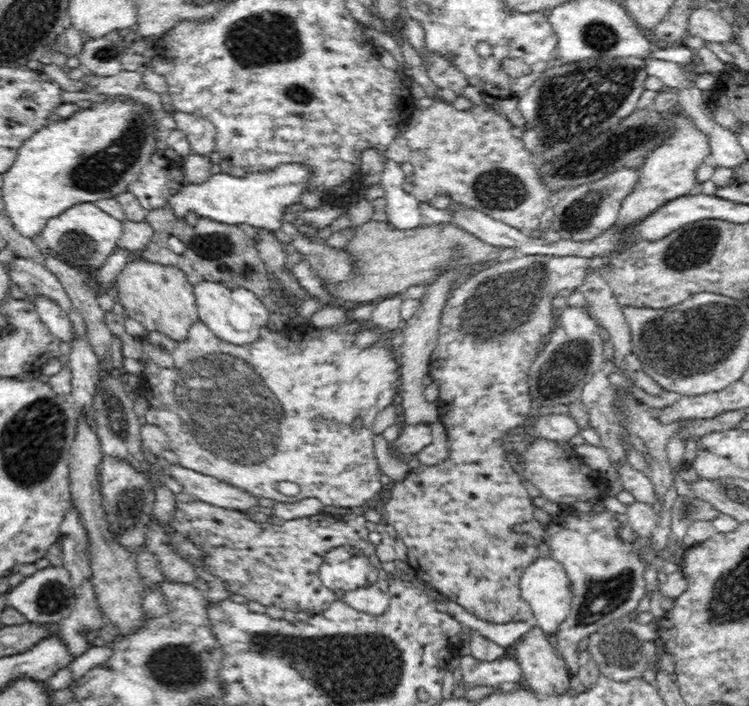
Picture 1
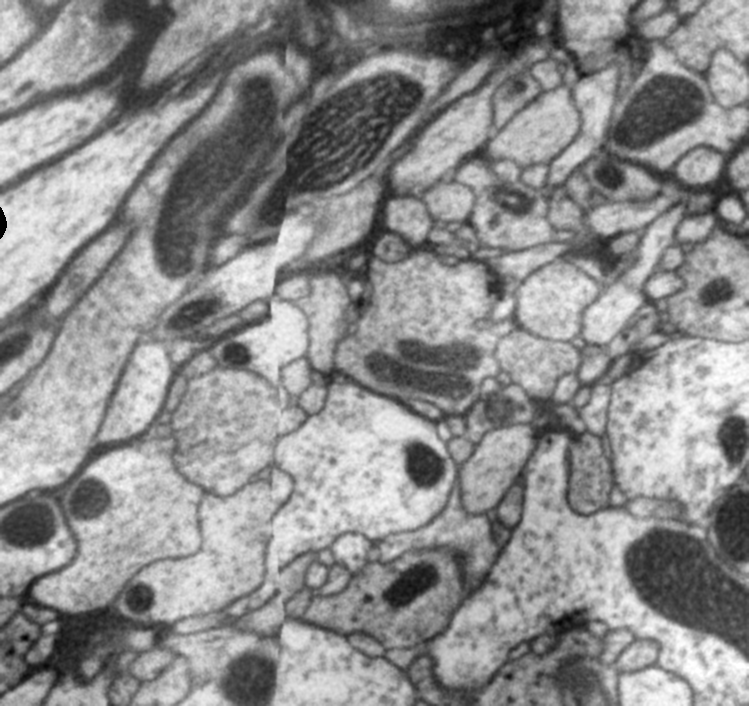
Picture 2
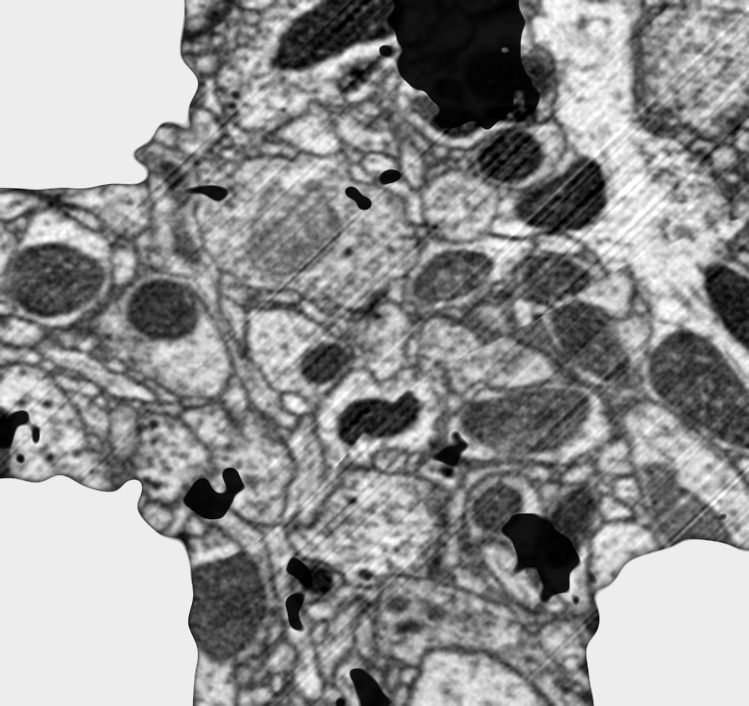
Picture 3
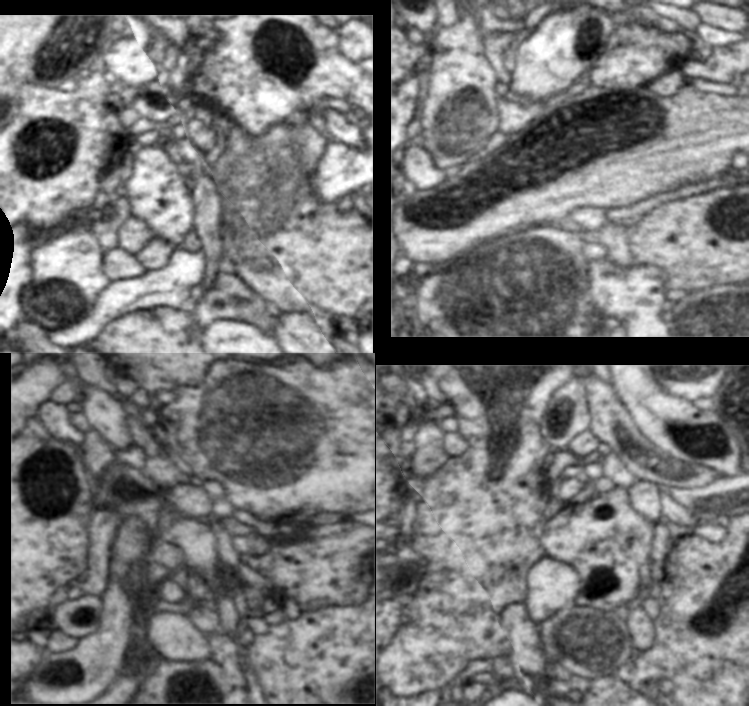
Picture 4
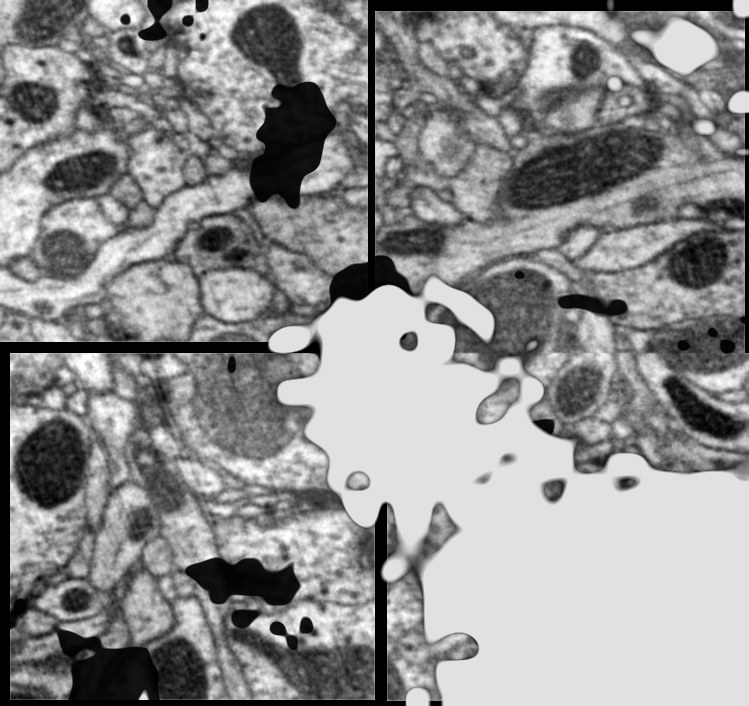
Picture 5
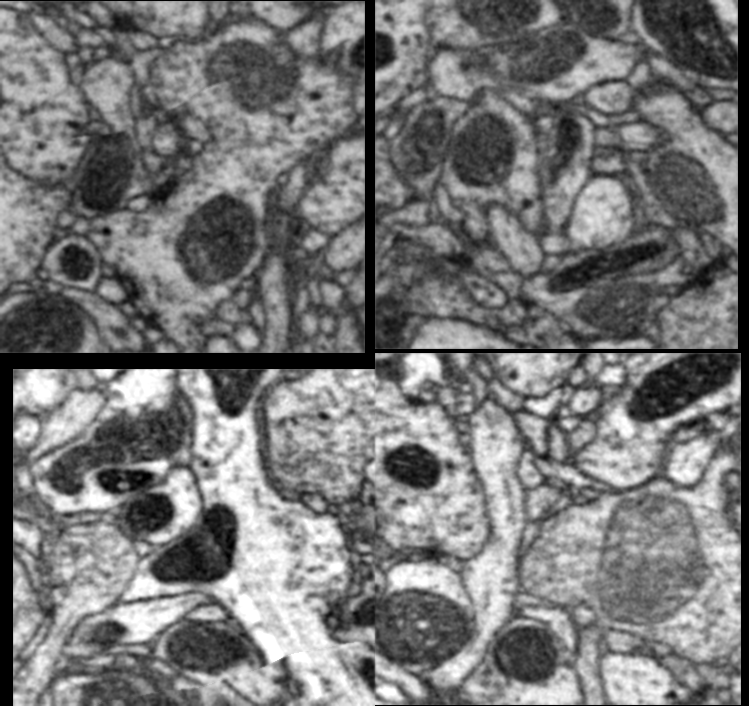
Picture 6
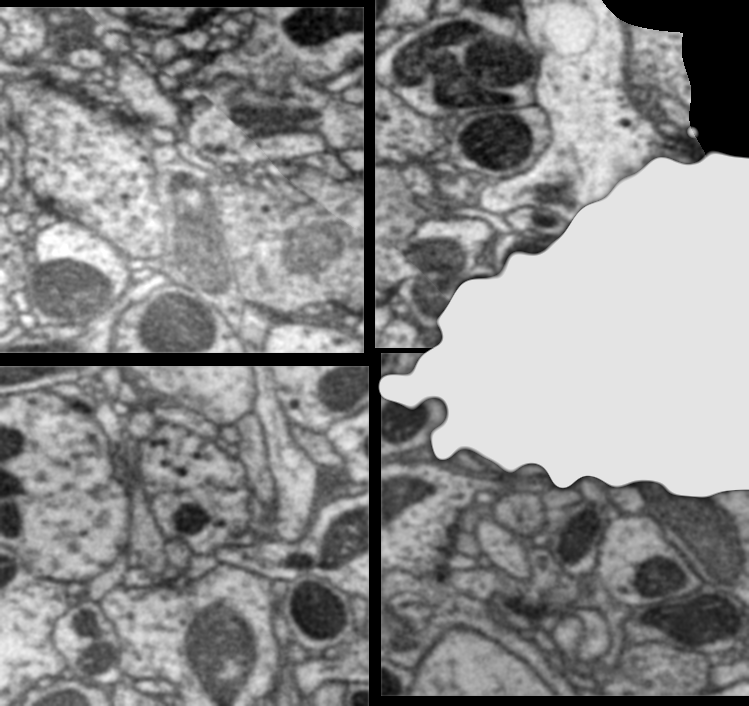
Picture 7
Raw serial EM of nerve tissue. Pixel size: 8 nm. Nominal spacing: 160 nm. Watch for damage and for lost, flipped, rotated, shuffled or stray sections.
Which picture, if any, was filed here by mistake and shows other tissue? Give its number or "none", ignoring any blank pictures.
2

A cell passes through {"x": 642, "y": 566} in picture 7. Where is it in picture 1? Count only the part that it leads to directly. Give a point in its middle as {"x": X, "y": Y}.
{"x": 546, "y": 589}

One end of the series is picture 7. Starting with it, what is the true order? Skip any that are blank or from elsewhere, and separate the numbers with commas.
7, 3, 6, 4, 5, 1

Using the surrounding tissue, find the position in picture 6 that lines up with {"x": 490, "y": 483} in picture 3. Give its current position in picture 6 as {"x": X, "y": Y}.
{"x": 479, "y": 129}

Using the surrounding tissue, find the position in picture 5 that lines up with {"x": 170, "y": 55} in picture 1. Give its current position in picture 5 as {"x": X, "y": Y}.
{"x": 175, "y": 41}

